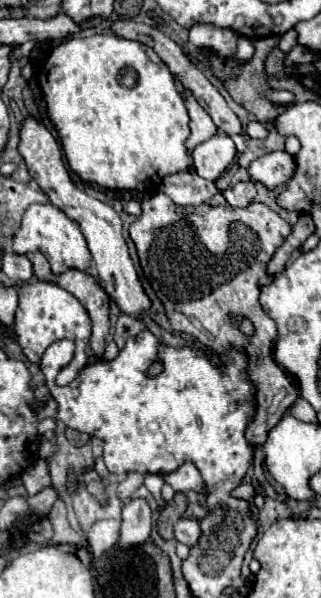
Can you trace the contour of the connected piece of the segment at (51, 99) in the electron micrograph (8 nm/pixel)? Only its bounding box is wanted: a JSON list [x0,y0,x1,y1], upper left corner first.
[38,34,192,192]

